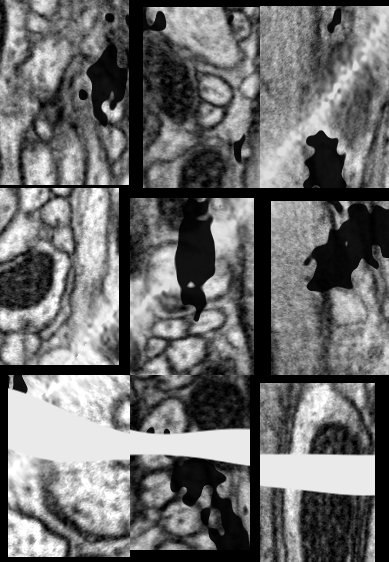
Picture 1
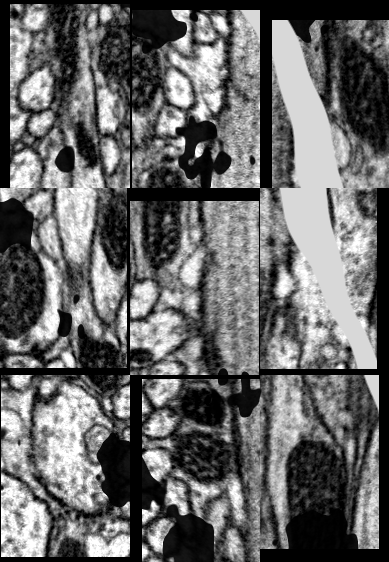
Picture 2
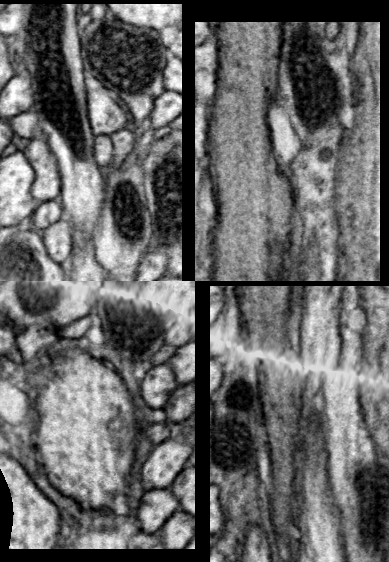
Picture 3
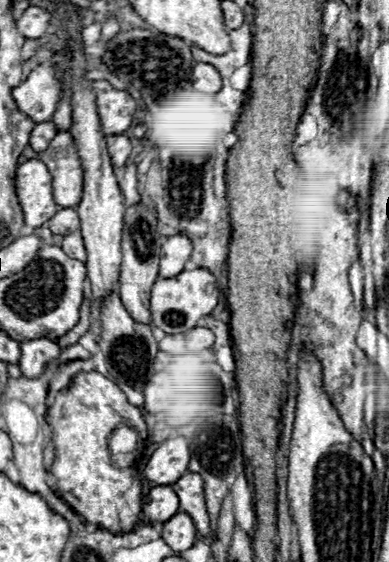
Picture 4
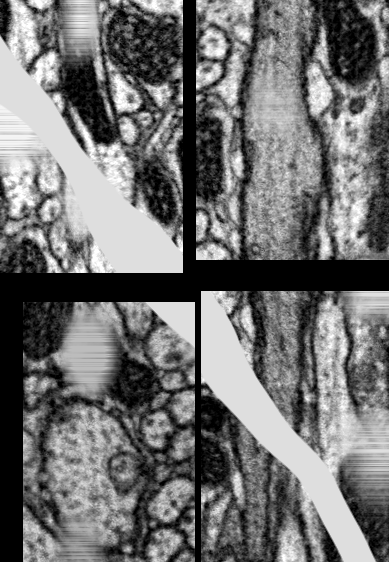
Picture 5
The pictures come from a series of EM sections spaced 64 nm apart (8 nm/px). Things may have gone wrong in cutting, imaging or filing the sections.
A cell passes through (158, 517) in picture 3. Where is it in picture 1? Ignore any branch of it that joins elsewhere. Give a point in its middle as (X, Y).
(157, 488)

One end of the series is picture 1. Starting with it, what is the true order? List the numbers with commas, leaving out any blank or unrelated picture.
1, 4, 2, 5, 3

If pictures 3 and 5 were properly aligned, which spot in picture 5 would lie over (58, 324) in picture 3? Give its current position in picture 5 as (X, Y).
(58, 366)

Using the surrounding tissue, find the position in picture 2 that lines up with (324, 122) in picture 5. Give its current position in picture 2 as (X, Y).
(347, 174)

